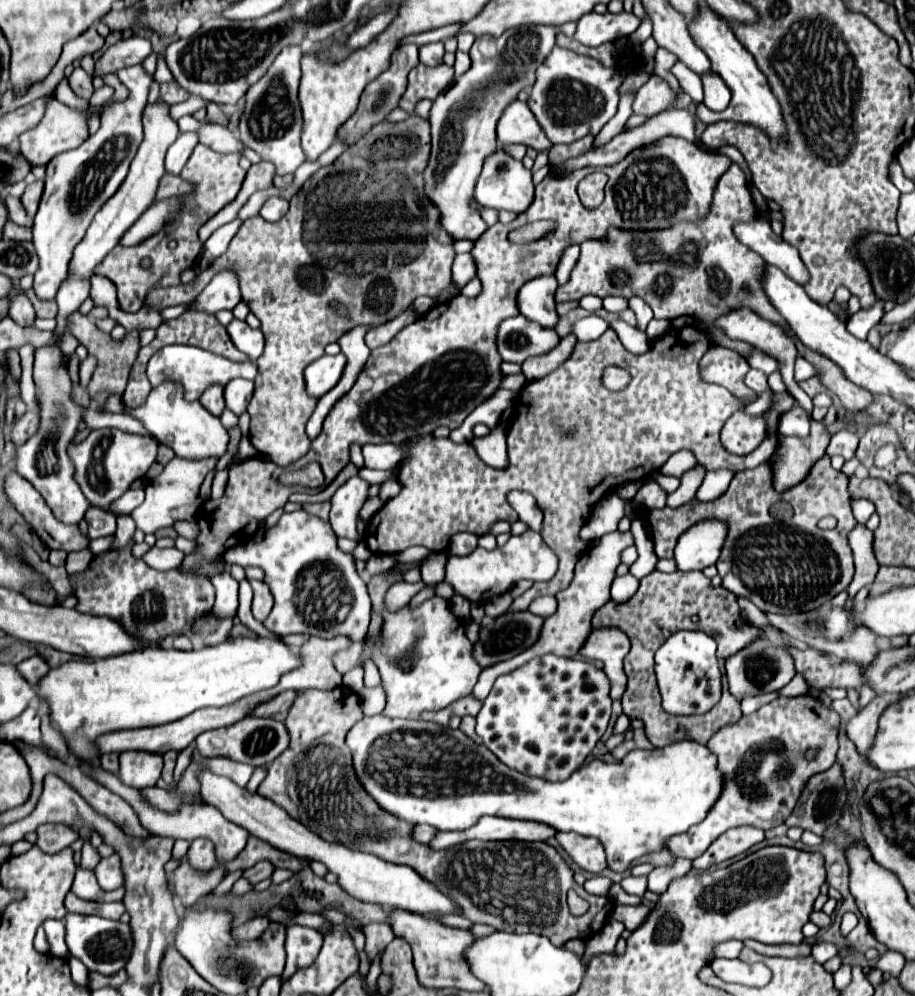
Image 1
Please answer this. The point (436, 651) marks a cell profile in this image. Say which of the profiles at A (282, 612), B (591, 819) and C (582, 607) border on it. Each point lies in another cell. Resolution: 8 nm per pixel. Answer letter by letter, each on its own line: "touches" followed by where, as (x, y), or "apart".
A: touches (368, 595)
B: touches (400, 718)
C: touches (477, 680)

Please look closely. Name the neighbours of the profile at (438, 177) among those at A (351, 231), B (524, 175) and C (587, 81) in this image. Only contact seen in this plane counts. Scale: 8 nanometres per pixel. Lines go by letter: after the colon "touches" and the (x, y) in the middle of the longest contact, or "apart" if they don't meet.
A: touches (424, 184)
B: touches (481, 171)
C: touches (539, 67)

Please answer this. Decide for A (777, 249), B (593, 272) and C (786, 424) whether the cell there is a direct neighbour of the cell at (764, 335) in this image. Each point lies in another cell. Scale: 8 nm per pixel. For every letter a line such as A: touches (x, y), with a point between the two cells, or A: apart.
A: apart
B: touches (765, 320)
C: touches (802, 409)

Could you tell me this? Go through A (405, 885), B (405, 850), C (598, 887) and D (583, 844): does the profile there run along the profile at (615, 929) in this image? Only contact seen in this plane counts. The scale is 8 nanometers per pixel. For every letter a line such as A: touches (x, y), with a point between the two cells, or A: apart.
A: apart
B: touches (597, 931)
C: apart
D: apart

